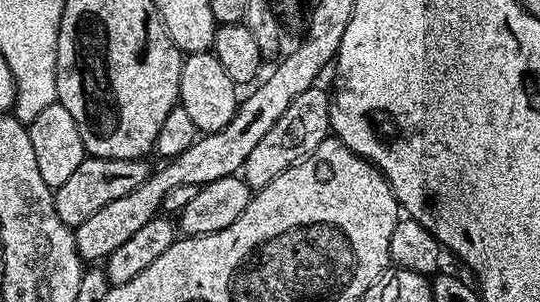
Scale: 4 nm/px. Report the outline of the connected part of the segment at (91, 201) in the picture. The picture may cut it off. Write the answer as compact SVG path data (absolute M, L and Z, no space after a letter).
M86 156L83 163L71 174L71 179L55 190L53 202L59 211L59 219L71 227L87 223L95 211L107 207L107 203L135 191L149 178L151 165L145 159L103 159L102 157Z

